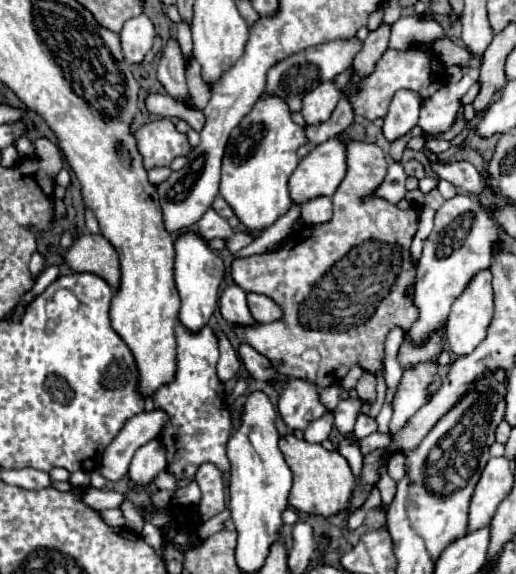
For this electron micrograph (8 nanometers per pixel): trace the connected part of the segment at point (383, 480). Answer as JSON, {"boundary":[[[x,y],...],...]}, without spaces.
{"boundary":[[[385,468],[379,470],[379,482],[377,482],[377,486],[381,490],[383,506],[389,506],[391,500],[393,500],[393,496],[395,496],[395,482],[389,478],[389,474],[387,474]]]}

